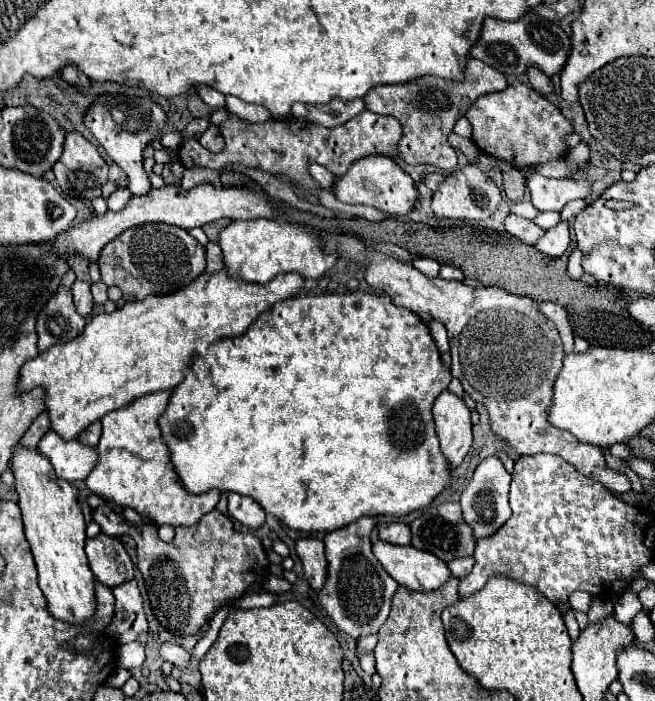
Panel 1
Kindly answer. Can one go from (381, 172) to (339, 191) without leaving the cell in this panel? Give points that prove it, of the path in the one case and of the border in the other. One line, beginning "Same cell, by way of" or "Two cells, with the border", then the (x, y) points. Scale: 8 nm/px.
Same cell, by way of (358, 166)

